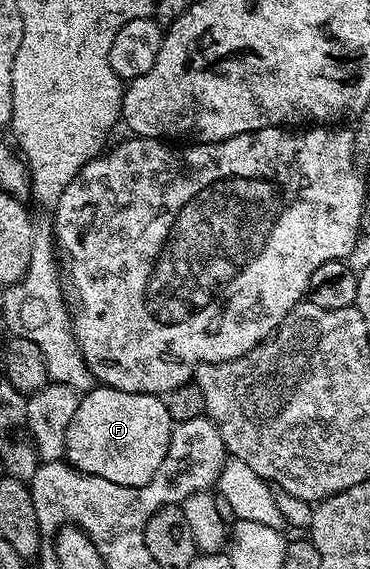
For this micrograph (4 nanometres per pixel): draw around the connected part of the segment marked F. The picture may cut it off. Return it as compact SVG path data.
M92 387L80 396L77 415L69 423L69 435L65 435L65 460L82 473L101 479L109 479L122 485L144 485L161 467L165 451L169 451L169 439L173 422L165 411L163 397L153 393L130 393L106 387Z

